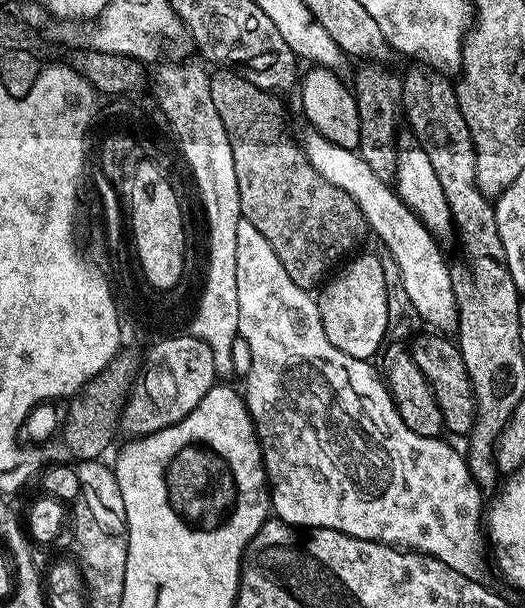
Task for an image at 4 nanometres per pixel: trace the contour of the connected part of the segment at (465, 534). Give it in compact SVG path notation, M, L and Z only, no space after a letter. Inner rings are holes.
M243 218L237 226L236 270L237 298L240 301L238 334L241 342L246 342L246 347L250 350L250 368L246 371L244 398L246 408L254 422L254 432L258 435L258 444L262 446L262 463L266 466L266 482L270 488L270 506L273 514L282 522L299 529L323 527L357 539L371 539L377 543L389 543L399 549L421 551L424 555L431 555L433 559L444 561L444 565L456 569L456 573L464 577L485 580L488 551L484 546L483 532L480 530L480 524L484 519L483 492L470 476L470 464L464 458L463 452L461 455L452 444L445 443L445 438L420 437L420 433L412 433L412 429L404 425L400 413L394 408L390 388L380 378L379 372L377 375L369 367L371 364L367 360L350 357L348 353L341 352L336 345L332 345L321 323L315 296L307 288L296 285L292 277L288 277L284 265L280 265L280 257L276 257L272 245L264 241L264 233L260 233L256 225Z

